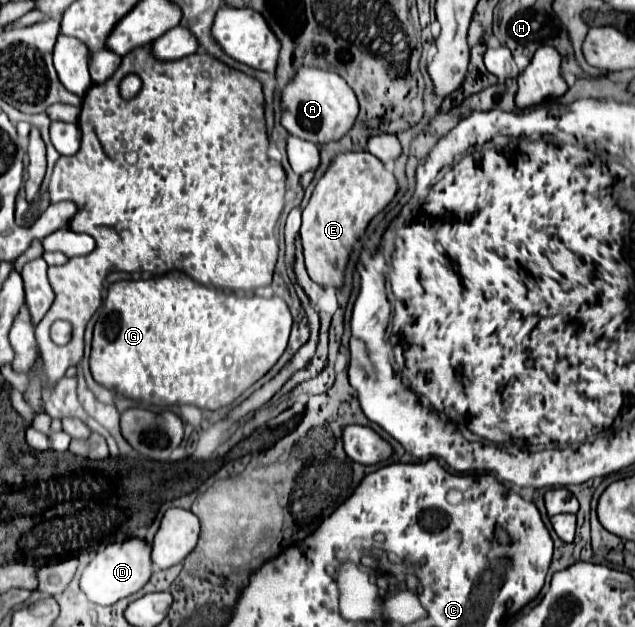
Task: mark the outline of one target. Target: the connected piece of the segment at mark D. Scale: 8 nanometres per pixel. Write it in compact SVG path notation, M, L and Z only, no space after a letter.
M129 538L125 542L113 542L99 550L81 576L81 590L95 604L115 604L117 600L139 592L151 578L151 544L139 538Z

